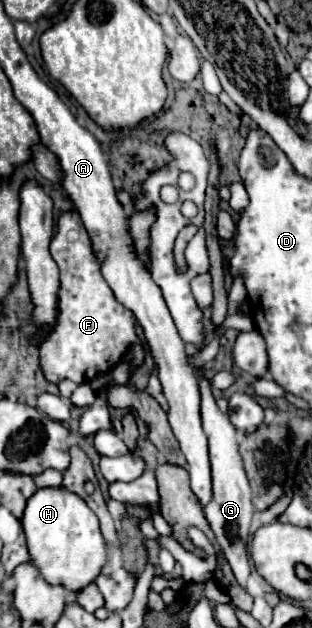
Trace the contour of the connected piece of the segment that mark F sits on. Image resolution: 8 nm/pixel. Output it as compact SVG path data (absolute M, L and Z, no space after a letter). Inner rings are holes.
M68 211L58 221L58 233L54 235L54 261L60 269L60 291L58 291L58 317L56 323L50 327L50 333L46 333L44 341L40 343L40 369L50 383L60 383L62 379L70 379L74 383L88 383L94 379L96 373L100 373L100 357L105 353L124 355L129 346L136 341L135 326L137 324L134 315L120 305L114 299L114 293L106 285L104 277L100 275L100 265L92 253L88 233L80 221L80 215L76 211Z

